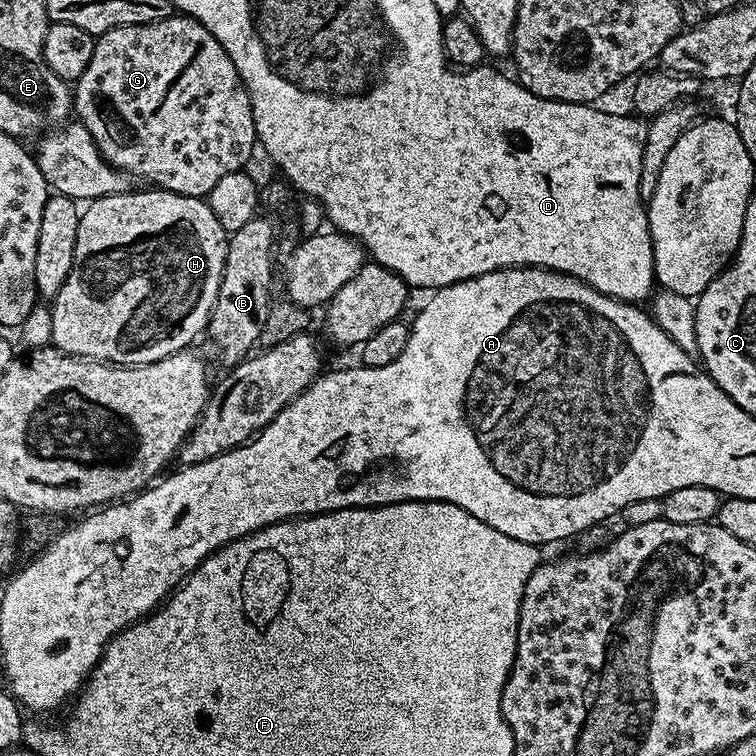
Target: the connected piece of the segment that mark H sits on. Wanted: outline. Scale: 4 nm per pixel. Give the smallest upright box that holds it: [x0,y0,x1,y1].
[50,190,229,364]

